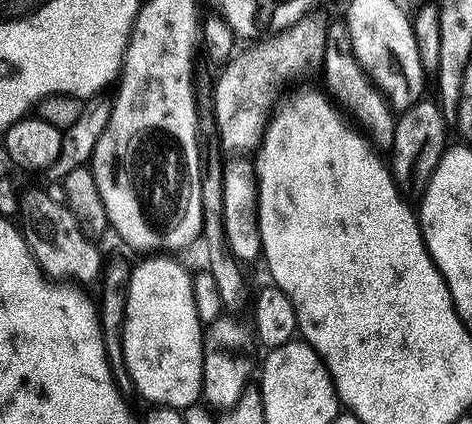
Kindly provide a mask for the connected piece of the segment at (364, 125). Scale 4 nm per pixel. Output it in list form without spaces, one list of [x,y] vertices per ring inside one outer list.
[[[339,19],[326,26],[327,45],[324,47],[321,81],[324,81],[326,92],[333,98],[334,104],[358,128],[364,137],[375,146],[376,150],[390,150],[395,134],[396,114],[387,103],[387,98],[375,88],[367,72],[361,67],[357,55],[351,46],[346,20]]]

